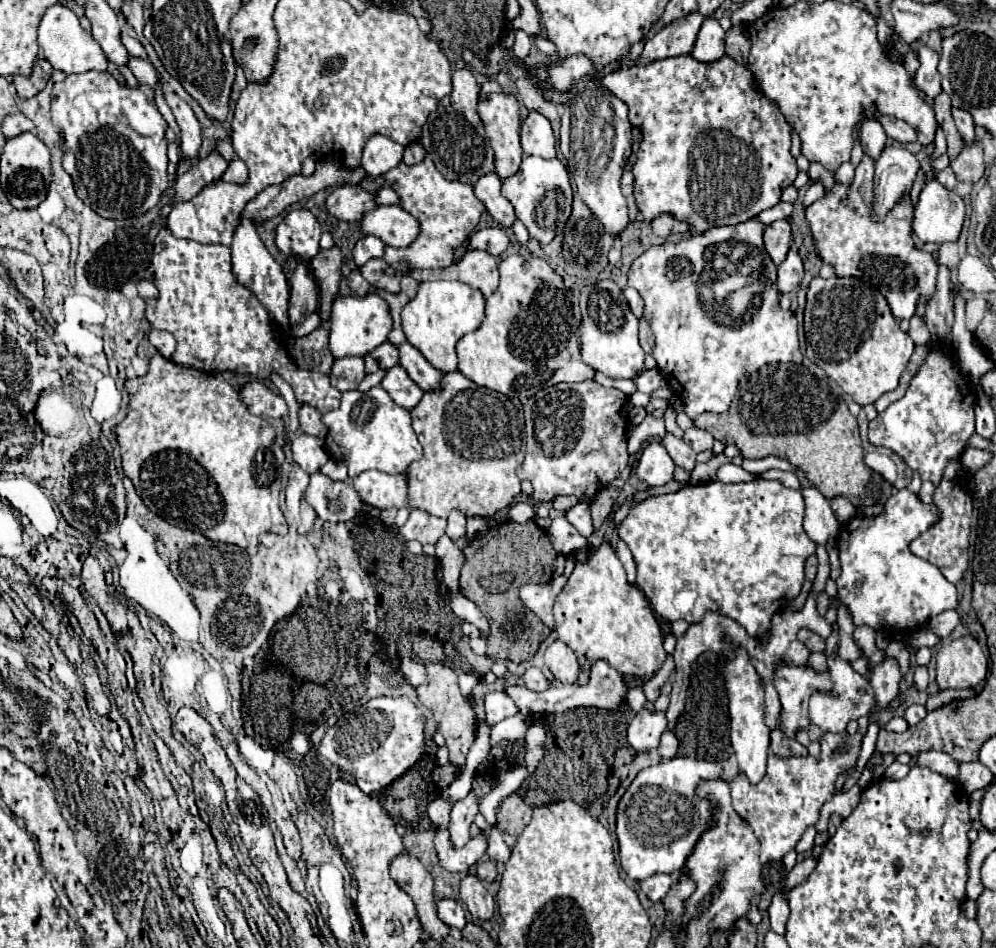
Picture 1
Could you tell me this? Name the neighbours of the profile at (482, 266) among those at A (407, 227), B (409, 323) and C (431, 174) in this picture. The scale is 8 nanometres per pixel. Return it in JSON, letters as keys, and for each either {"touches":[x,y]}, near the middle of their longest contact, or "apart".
{"A":"apart","B":{"touches":[457,280]},"C":{"touches":[431,268]}}

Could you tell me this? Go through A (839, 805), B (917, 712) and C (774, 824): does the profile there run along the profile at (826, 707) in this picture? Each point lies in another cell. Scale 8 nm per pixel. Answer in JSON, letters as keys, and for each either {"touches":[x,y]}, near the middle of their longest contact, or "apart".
{"A":"apart","B":"apart","C":{"touches":[834,732]}}

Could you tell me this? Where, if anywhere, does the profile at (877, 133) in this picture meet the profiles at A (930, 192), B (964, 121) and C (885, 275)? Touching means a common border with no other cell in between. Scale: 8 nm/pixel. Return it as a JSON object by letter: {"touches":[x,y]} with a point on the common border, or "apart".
{"A":"apart","B":"apart","C":{"touches":[869,157]}}

